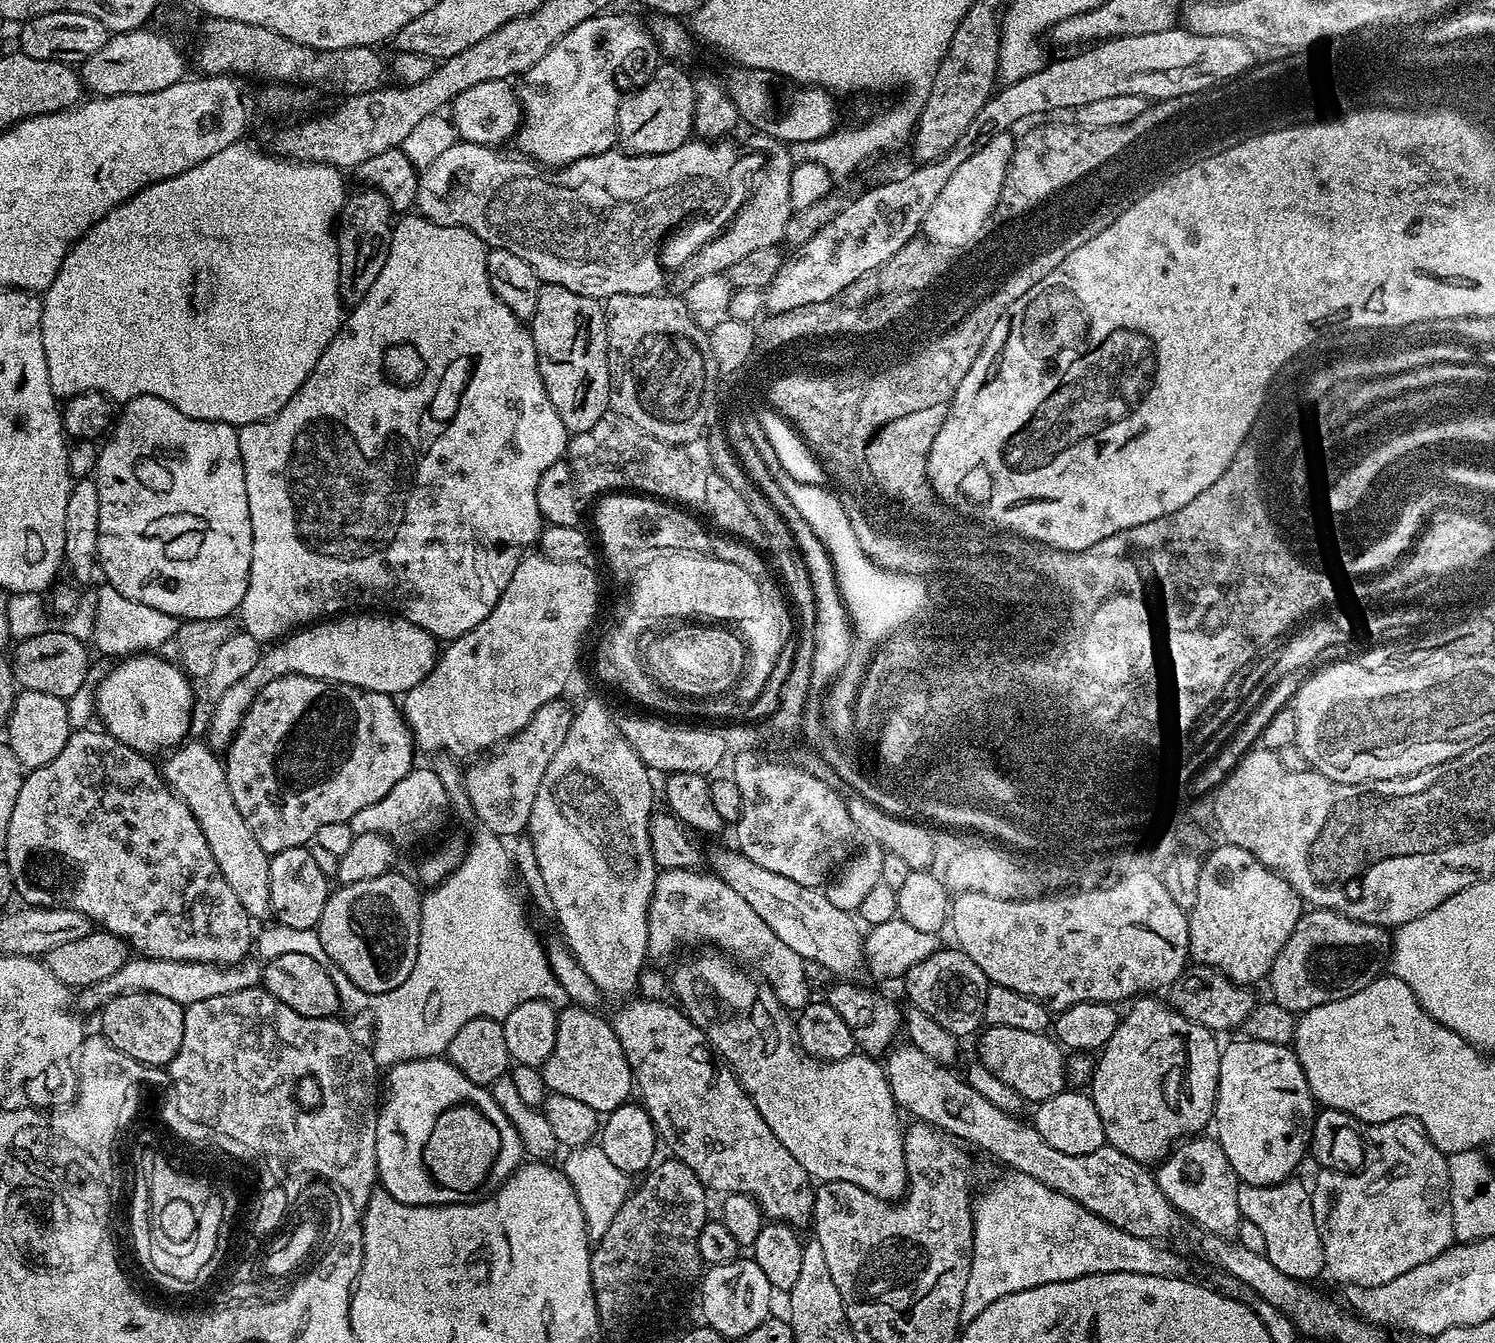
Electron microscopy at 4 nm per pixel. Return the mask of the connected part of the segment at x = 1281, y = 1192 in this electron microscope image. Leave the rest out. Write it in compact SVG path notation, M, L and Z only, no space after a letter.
M1297 1178L1283 1180L1281 1184L1270 1186L1254 1186L1253 1184L1240 1184L1238 1190L1238 1210L1241 1217L1254 1226L1262 1229L1264 1239L1264 1255L1282 1274L1301 1282L1312 1282L1316 1275L1324 1272L1324 1255L1322 1254L1322 1238L1318 1238L1318 1226L1314 1222L1314 1210L1312 1209L1312 1194L1309 1185L1303 1184Z

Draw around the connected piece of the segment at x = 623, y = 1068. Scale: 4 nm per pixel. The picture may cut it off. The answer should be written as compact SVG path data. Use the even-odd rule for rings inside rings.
M579 1006L561 1007L556 1018L556 1037L554 1050L550 1050L550 1058L542 1065L544 1081L549 1092L566 1094L566 1098L574 1098L578 1102L586 1102L590 1110L597 1114L613 1112L618 1106L629 1103L634 1092L634 1077L626 1062L626 1054L614 1034L611 1023L599 1016L599 1011Z

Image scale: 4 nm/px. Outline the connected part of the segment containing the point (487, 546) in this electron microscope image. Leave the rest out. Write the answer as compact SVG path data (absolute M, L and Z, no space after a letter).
M419 214L401 215L395 221L392 229L390 254L386 254L386 266L382 266L382 274L378 274L378 278L374 278L374 286L370 286L370 290L366 290L366 298L362 298L362 302L351 305L350 311L345 315L340 325L338 334L330 342L330 346L326 346L322 358L318 358L318 366L314 366L310 378L306 378L306 382L302 382L298 394L294 394L294 398L290 398L290 402L286 402L286 406L282 406L282 410L278 410L278 414L274 414L271 420L239 425L238 442L242 454L242 466L246 474L246 502L250 506L252 557L250 558L250 578L246 586L246 594L238 609L238 624L255 640L276 642L309 624L327 621L345 610L387 610L389 613L401 616L403 620L409 620L414 626L422 626L422 630L435 636L437 641L457 640L462 634L474 630L474 626L478 626L478 622L482 622L482 618L486 618L490 614L490 610L494 610L498 598L506 590L506 586L510 586L510 578L514 578L514 570L518 570L521 560L531 549L528 547L531 544L533 547L539 541L540 534L546 527L546 521L544 515L538 510L538 478L542 478L542 474L546 474L546 470L550 470L550 466L554 466L554 462L565 459L570 434L566 430L566 426L562 426L562 418L558 418L558 410L554 410L554 406L546 394L546 386L542 382L542 374L538 370L538 354L534 350L534 338L529 325L515 316L510 310L510 306L506 306L506 302L502 302L490 286L490 278L488 277L489 251L490 249L484 240L478 238L478 234L474 234L470 230L458 226L435 224Z

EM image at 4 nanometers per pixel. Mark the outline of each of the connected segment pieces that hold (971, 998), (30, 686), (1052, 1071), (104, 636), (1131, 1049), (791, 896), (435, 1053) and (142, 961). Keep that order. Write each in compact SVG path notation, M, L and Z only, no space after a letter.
M941 947L930 958L918 962L918 966L910 966L910 970L902 978L902 984L908 995L907 1003L911 1007L930 1014L930 1018L934 1018L938 1026L946 1026L950 1034L965 1038L964 1036L970 1035L972 1031L975 1033L984 1024L986 990L990 982L965 952L960 951L959 947L951 947Z
M49 630L19 641L15 647L16 653L11 653L10 659L12 673L16 675L16 683L21 689L54 694L67 701L88 684L88 648L74 633Z
M988 1026L979 1036L980 1041L976 1044L979 1063L984 1064L998 1082L1006 1082L1010 1090L1020 1095L1021 1101L1039 1102L1065 1091L1066 1052L1051 1035L1014 1030L1010 1026Z
M104 584L101 585L94 604L92 634L97 648L104 656L122 658L161 649L177 632L179 623L176 617L154 610L153 607L143 606L133 599L123 598L118 590Z
M1144 994L1133 999L1132 1009L1121 1015L1114 1038L1098 1053L1090 1085L1094 1110L1098 1110L1098 1118L1102 1118L1107 1147L1122 1150L1126 1158L1134 1158L1134 1162L1145 1166L1159 1165L1177 1144L1203 1133L1203 1128L1213 1123L1222 1051L1209 1028L1187 1020L1163 999L1155 1000L1152 996L1155 995Z
M735 847L716 848L712 852L711 871L730 890L735 890L739 896L752 907L758 918L794 950L806 962L812 960L821 964L828 972L834 972L838 978L852 978L859 968L865 967L864 938L860 932L862 924L853 913L838 910L834 902L830 902L827 891L810 886L798 886L790 878L782 878L782 874L774 874L774 870L766 870L758 866L758 862L750 862L746 854Z
M483 826L477 829L472 836L472 844L470 840L467 845L464 861L441 884L429 887L423 893L420 901L418 958L414 958L414 970L410 970L410 978L406 978L402 986L370 996L354 986L354 982L350 982L350 978L346 978L338 966L328 964L330 979L338 989L341 1009L346 1013L364 1012L372 1008L376 1037L370 1043L370 1051L381 1069L387 1070L394 1064L411 1060L443 1057L454 1034L458 1034L466 1022L474 1022L474 1018L485 1016L503 1022L506 1014L510 1014L514 1006L522 1006L522 1002L546 1000L556 1006L565 999L562 986L550 968L545 941L540 941L532 933L532 924L524 913L524 904L519 894L512 889L514 867L509 845L490 829Z
M137 955L130 958L118 970L118 974L110 974L106 982L96 984L93 988L83 989L78 996L78 1004L86 1011L95 1013L97 1009L127 992L153 992L162 994L162 998L171 998L182 1005L202 1002L202 998L218 998L222 994L234 994L238 990L250 990L257 987L262 980L261 961L245 958L237 964L221 966L219 964L203 964L202 962L182 962L181 960L163 960Z

